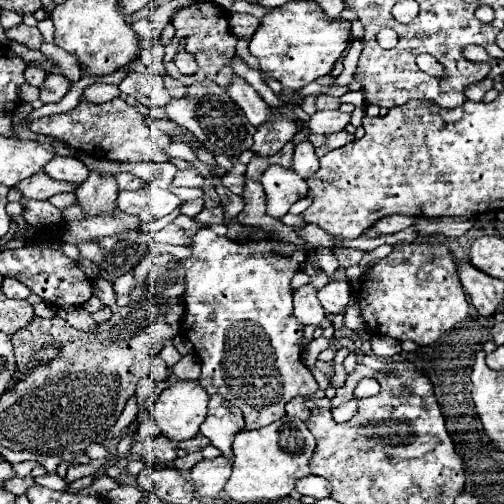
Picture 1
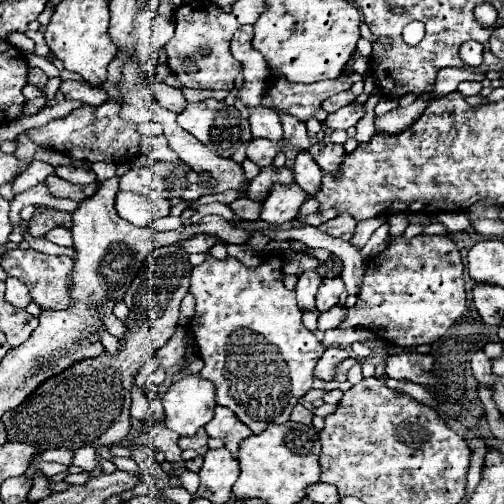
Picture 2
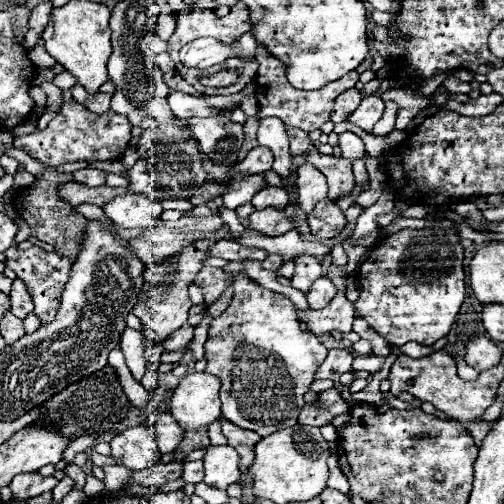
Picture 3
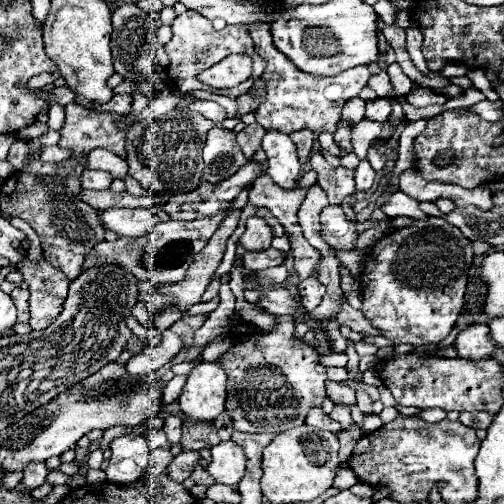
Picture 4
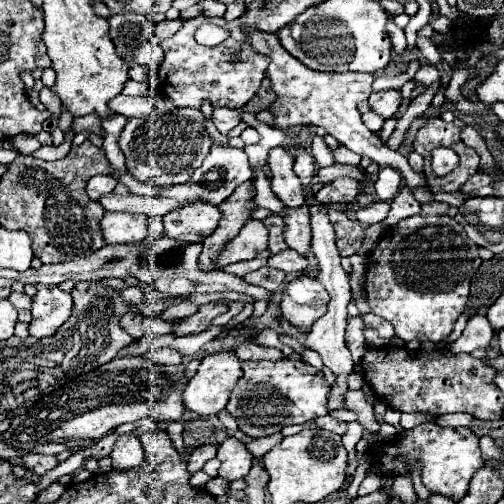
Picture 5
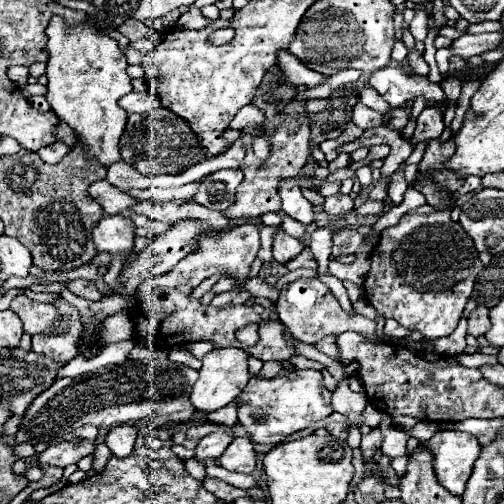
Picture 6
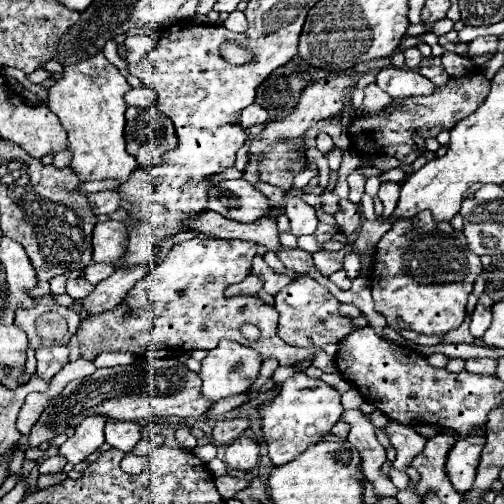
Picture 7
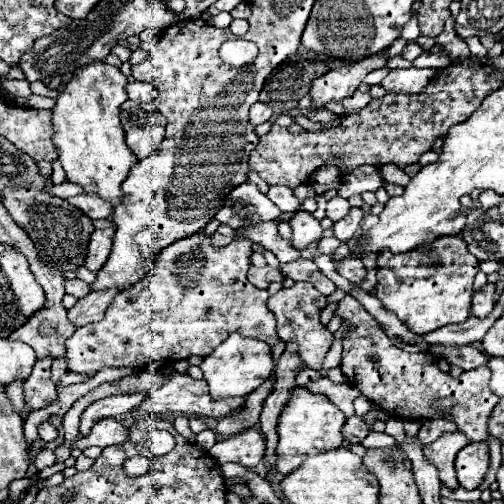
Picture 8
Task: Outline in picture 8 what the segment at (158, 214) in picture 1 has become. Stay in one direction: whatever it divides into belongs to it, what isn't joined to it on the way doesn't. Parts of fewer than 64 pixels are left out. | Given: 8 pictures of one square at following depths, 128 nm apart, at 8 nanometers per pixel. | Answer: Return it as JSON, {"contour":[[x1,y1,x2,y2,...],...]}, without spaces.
{"contour":[[104,228,104,230,92,232,90,244,88,244,88,256,84,262,84,266,88,270,98,272,106,264,110,250,112,250,112,238,114,238,114,228]]}

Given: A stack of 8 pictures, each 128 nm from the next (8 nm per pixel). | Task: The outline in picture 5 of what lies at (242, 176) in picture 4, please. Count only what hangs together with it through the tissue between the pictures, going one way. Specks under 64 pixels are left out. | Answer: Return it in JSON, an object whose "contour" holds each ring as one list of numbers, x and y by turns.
{"contour":[[182,204,176,212,164,216,164,234,180,238,184,242,202,242,210,236,220,220,220,208,216,204]]}

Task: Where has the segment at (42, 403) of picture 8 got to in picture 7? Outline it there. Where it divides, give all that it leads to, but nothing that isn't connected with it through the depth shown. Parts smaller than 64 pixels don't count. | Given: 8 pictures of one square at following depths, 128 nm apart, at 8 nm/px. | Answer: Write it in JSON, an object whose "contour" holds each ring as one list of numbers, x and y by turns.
{"contour":[[58,346,58,348,48,348,48,350,38,348,36,350,36,360,38,360,36,374,44,380,50,380,56,372,60,372,68,364,68,354,70,354,68,346]]}

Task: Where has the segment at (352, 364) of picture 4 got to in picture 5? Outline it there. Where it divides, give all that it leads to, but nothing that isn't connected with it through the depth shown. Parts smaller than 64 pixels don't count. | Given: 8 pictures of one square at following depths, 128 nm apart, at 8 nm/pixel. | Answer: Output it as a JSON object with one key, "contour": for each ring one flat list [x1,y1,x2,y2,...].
{"contour":[[348,318,348,326,346,326,346,344,352,352,352,358,356,364,362,362,364,352,366,352,366,340,364,340,364,324,362,320,356,318]]}

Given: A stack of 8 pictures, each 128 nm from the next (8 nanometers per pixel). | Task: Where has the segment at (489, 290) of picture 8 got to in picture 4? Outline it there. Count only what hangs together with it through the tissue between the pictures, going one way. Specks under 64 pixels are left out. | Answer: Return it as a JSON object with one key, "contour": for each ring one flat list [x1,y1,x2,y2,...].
{"contour":[[474,324,460,332,456,338,456,348,458,356,464,360,486,360,492,358,492,352,496,350,492,338,488,336,486,324]]}

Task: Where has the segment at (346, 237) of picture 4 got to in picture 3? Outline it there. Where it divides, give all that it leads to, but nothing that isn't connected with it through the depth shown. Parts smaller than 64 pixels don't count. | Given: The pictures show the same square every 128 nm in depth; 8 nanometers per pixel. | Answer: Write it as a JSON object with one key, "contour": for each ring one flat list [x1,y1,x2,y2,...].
{"contour":[[326,198,320,204,316,204,316,208,308,214,308,224,316,238,326,240,326,238,334,238,346,226,346,220,344,220,344,212]]}

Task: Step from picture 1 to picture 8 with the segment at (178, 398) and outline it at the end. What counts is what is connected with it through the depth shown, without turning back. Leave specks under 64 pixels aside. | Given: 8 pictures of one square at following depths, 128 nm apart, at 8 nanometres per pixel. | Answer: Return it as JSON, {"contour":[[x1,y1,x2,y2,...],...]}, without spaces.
{"contour":[[240,334,228,336,228,340,224,340,200,364,200,368,204,372,204,380,208,382,208,388,210,388,210,396,216,400,228,398,228,396,248,396,264,380,268,380,270,372,274,370,270,354,272,354,270,346,256,338,244,338]]}

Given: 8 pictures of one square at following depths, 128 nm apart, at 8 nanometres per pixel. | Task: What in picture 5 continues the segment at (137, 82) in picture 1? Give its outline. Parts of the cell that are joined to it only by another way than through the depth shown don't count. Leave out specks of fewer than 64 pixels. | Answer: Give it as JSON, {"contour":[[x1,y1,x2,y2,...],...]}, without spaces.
{"contour":[[214,108,212,110,212,122,222,134,228,134,238,122,240,122,240,112,232,108]]}

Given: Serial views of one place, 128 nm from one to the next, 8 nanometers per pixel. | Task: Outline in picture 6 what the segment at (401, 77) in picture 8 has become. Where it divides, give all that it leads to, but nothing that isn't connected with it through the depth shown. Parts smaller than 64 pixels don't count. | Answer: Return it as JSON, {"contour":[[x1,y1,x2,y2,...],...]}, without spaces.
{"contour":[[382,68,370,76,368,84,390,104,390,108,398,108,416,96,426,96,428,100,436,102,446,100,440,84,432,84,424,76,406,74,402,68]]}

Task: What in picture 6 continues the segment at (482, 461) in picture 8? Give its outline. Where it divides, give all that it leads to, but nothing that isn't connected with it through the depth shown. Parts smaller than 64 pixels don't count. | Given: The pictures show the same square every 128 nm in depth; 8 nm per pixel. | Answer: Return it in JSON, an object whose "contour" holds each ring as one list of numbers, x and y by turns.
{"contour":[[438,430,428,442,420,444,420,448,432,452,432,466,438,482,450,494,462,496,474,462,482,452,476,436,456,430]]}

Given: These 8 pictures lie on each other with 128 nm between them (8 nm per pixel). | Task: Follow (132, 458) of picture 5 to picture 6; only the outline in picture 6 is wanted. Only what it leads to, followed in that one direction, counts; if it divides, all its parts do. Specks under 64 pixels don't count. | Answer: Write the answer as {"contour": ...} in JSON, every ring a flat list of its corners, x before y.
{"contour":[[122,424,122,426,116,426,108,432,106,436,106,444,108,448,112,450,112,454,116,458,126,458,132,454,132,448,134,448,134,440,136,440,136,426,130,426,130,424]]}

